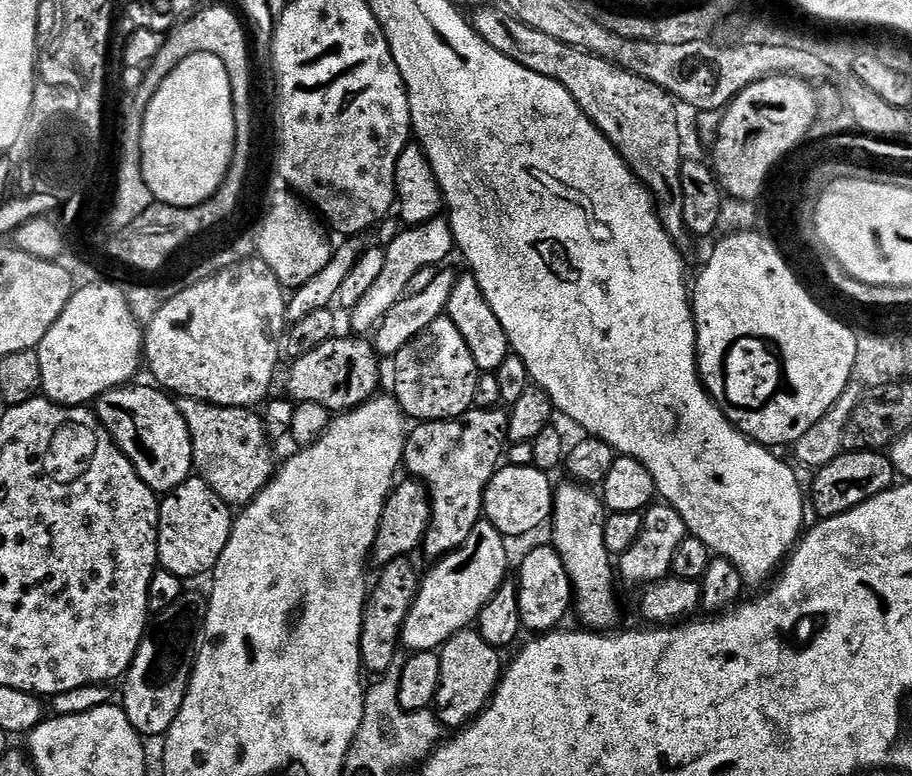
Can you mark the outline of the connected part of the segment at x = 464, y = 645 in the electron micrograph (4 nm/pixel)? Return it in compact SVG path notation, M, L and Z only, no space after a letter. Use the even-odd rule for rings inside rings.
M465 630L454 634L454 638L447 640L444 647L439 649L438 655L442 666L442 674L439 678L438 694L434 705L435 714L445 729L467 728L488 707L488 703L492 701L496 694L496 688L500 685L502 675L501 653L494 646L490 646L490 642L486 642L486 638L482 638L479 631Z

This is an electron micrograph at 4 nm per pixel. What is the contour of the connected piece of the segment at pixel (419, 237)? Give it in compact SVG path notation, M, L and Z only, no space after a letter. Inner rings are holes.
M428 218L423 224L413 224L400 230L397 237L383 249L385 265L382 274L374 282L374 286L366 292L366 296L351 309L353 333L368 334L383 320L386 313L403 300L409 291L410 278L420 276L423 268L435 269L456 248L456 238L452 226L447 219Z

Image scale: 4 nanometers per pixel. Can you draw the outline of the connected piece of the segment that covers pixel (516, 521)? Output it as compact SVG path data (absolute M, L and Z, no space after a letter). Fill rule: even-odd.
M509 463L496 469L492 481L484 492L483 515L506 538L528 536L552 519L553 477L532 464L514 465Z

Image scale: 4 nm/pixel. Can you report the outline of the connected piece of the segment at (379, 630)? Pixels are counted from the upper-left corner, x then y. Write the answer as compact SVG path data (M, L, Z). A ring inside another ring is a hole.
M404 557L383 565L378 585L373 585L365 604L363 634L360 635L360 659L363 669L374 674L373 676L381 676L389 671L395 656L400 652L406 618L420 592L422 579L412 562L409 557Z

